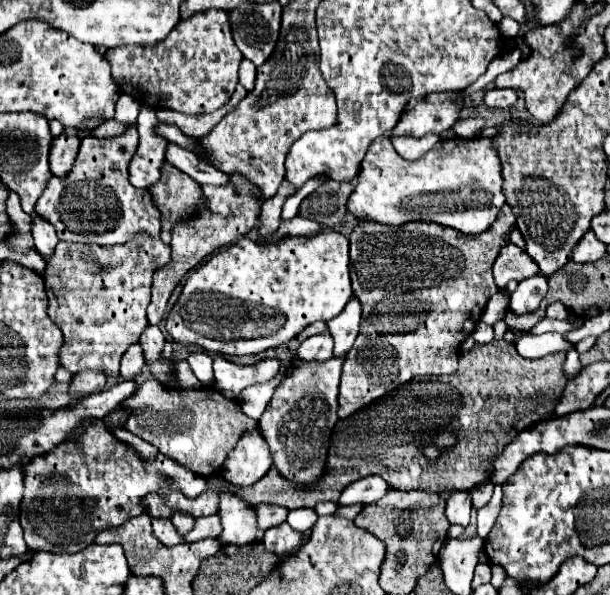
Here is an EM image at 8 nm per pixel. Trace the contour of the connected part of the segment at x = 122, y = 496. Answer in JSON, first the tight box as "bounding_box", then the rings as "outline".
{"bounding_box":[21,419,207,555],"outline":[[[99,419],[77,441],[61,443],[61,447],[55,447],[53,451],[49,451],[49,455],[37,455],[33,463],[25,465],[25,493],[21,501],[21,527],[25,531],[27,549],[33,553],[47,551],[47,553],[59,553],[59,555],[77,553],[85,549],[87,545],[95,541],[97,533],[117,527],[135,515],[141,515],[143,513],[141,503],[139,503],[141,497],[151,491],[157,491],[157,487],[163,487],[167,477],[173,479],[175,486],[189,498],[197,497],[207,487],[205,477],[191,473],[187,467],[181,467],[177,461],[161,453],[157,455],[155,461],[145,461],[133,447],[115,439],[111,431],[107,431]]]}

